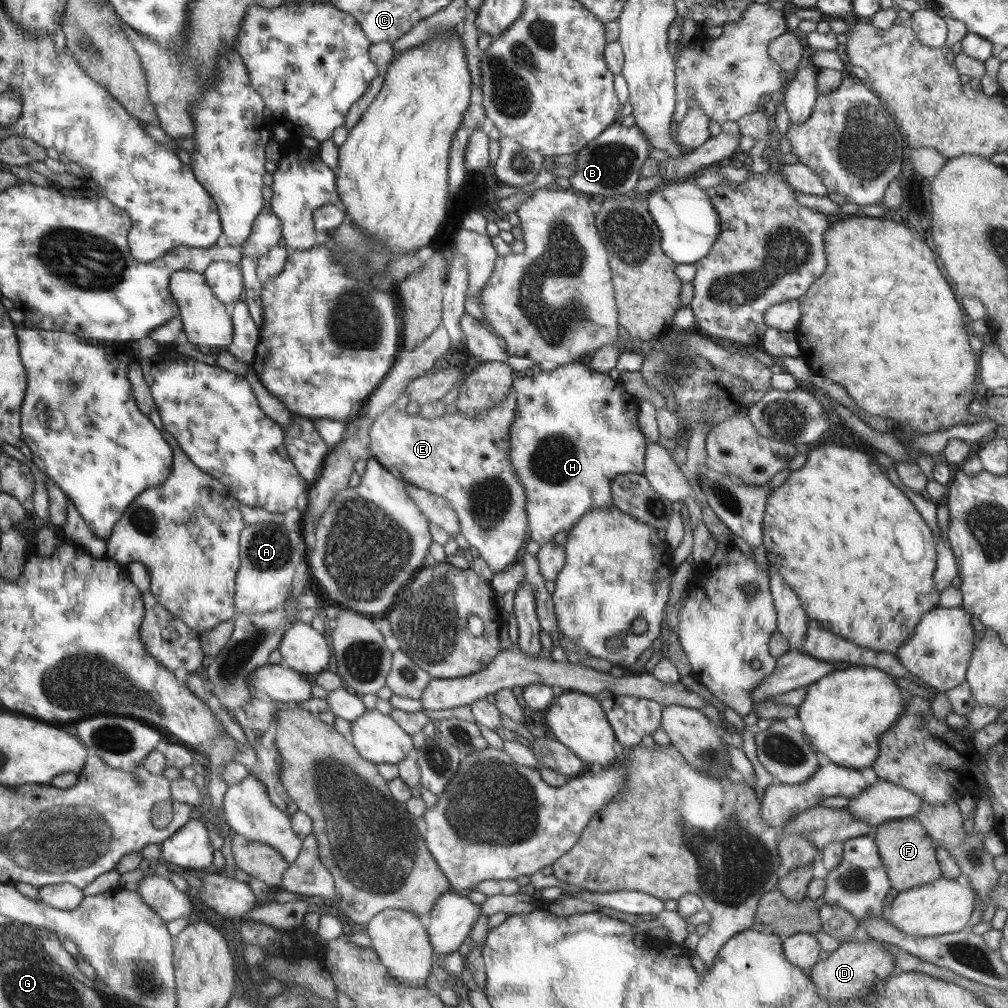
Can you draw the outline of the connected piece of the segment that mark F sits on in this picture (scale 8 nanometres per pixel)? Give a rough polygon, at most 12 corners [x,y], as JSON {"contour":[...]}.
{"contour":[[913,817],[874,838],[892,888],[942,877],[936,845]]}

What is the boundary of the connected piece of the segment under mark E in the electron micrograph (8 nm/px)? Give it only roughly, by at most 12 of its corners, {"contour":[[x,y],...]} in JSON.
{"contour":[[517,392],[437,419],[395,405],[372,457],[446,497],[496,574],[524,551]]}

